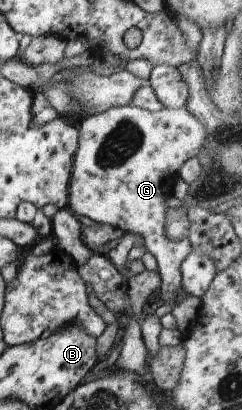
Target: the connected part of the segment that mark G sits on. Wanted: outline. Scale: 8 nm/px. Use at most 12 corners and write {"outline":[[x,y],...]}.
{"outline":[[180,108],[86,116],[67,207],[140,235],[162,307],[186,240],[166,238],[180,167],[206,143]]}

